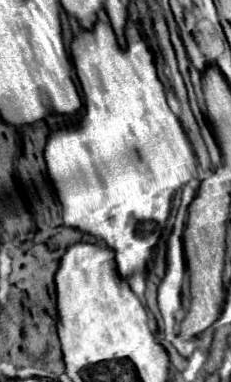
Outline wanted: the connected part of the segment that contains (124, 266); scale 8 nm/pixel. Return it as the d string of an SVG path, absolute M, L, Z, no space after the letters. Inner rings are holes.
M101 17L93 23L91 31L83 27L75 29L71 55L85 93L85 115L77 127L53 131L45 145L47 173L63 207L63 223L95 235L111 247L115 251L115 263L121 277L147 269L147 261L159 241L155 225L165 225L173 193L195 177L193 147L177 115L167 105L165 87L157 77L155 55L149 49L149 41L141 31L139 21L127 21L125 39L127 47L121 47L111 23Z

